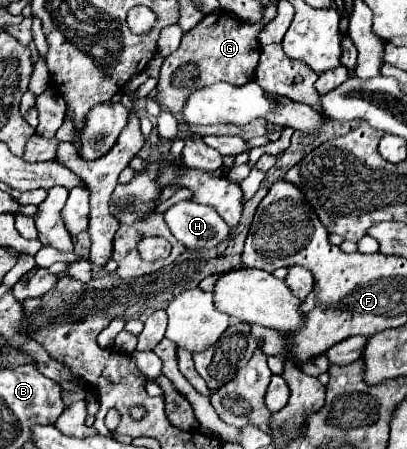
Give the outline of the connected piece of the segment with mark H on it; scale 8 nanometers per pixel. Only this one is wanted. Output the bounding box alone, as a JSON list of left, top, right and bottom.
[164,199,230,247]

